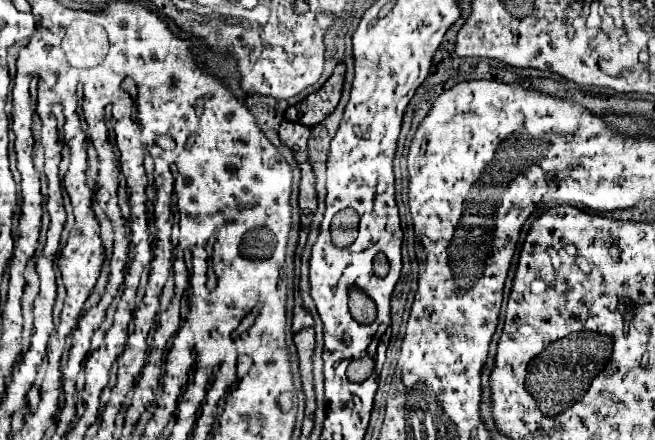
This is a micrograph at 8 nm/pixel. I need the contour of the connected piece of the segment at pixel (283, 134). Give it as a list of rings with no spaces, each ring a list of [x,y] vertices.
[[[282,122],[280,126],[280,140],[282,144],[286,144],[294,154],[300,172],[302,172],[302,182],[304,184],[314,184],[314,174],[312,174],[312,166],[308,162],[308,152],[306,152],[306,142],[310,136],[310,130],[298,122]]]

